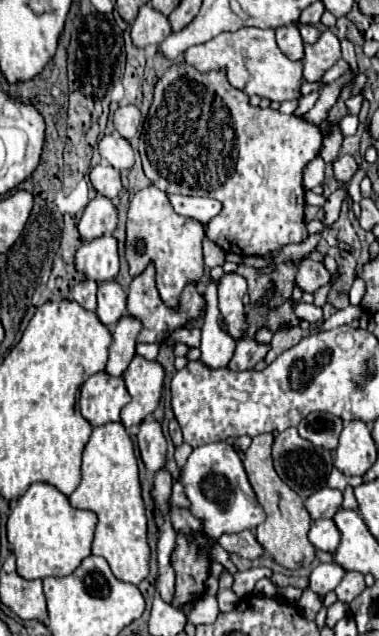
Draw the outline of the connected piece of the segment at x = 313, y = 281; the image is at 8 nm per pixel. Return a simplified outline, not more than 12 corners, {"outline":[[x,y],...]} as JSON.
{"outline":[[289,259],[297,265],[295,281],[307,293],[327,285],[331,273],[323,263]]}

